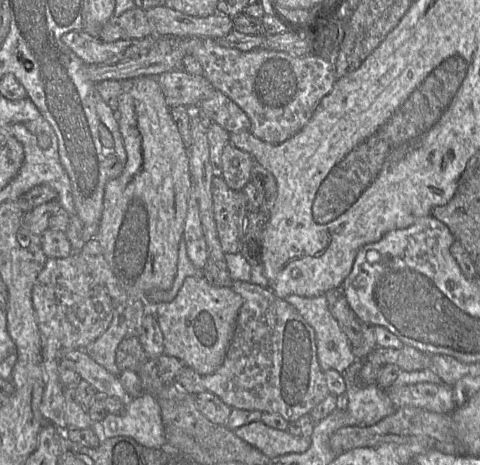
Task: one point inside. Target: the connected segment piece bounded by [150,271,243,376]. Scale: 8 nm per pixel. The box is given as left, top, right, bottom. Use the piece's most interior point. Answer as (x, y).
(198, 325)

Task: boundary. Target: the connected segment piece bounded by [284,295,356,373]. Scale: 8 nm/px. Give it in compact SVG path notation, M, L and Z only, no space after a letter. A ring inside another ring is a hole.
M288 295L284 300L314 329L317 357L323 373L331 369L339 373L346 371L356 357L348 337L330 313L326 297Z

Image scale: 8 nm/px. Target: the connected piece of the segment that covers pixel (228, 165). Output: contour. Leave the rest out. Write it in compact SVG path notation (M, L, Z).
M229 141L224 146L220 159L223 168L222 177L227 185L234 190L243 190L251 181L251 170L256 162L254 157Z

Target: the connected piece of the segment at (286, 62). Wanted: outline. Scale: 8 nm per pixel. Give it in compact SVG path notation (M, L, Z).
M213 38L188 41L188 55L200 61L204 76L248 115L250 132L271 144L283 143L301 131L337 80L329 56L320 52L293 56L265 48L241 51L221 46Z

